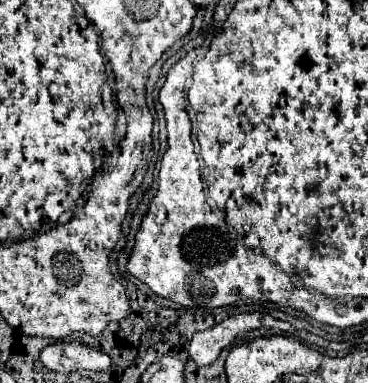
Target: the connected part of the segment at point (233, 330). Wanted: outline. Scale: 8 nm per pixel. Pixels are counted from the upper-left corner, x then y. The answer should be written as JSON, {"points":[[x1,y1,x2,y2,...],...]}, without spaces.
{"points":[[257,311,255,313,239,313,239,315,233,315,225,321,221,321,219,325,215,325,211,329,197,331,189,345,189,355,197,365,211,365,217,359,217,355,225,347,229,347,239,333,247,333,257,327,279,329,279,331,289,333,289,323,273,319,271,315,261,317,261,313,257,313]]}

